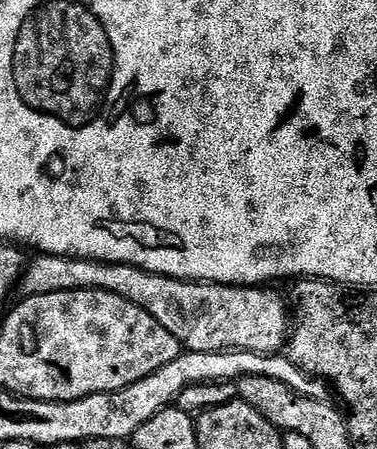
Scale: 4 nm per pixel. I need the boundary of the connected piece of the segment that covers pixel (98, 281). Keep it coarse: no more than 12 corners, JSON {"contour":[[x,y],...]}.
{"contour":[[39,254],[23,296],[105,290],[188,352],[284,351],[267,286]]}

